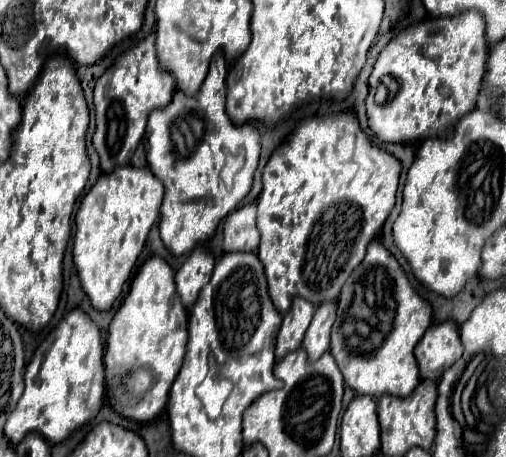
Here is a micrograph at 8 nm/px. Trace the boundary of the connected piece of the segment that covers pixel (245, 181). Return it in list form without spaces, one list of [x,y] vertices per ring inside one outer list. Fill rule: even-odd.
[[[217,51],[217,55],[213,55],[213,59],[211,59],[207,79],[203,81],[201,89],[195,95],[185,95],[181,89],[177,89],[167,107],[161,107],[161,109],[155,109],[149,113],[149,121],[147,121],[147,129],[145,129],[147,165],[155,173],[155,177],[163,181],[163,187],[165,187],[165,197],[163,197],[163,205],[161,205],[159,235],[161,235],[161,241],[165,243],[165,247],[173,255],[189,253],[195,245],[205,243],[213,237],[221,219],[225,219],[235,209],[235,205],[241,203],[241,199],[249,193],[251,183],[253,183],[253,173],[255,173],[257,163],[259,163],[259,151],[261,151],[259,127],[253,127],[253,123],[245,123],[245,127],[241,127],[241,125],[233,125],[227,119],[227,113],[225,113],[225,75],[227,75],[227,59],[225,59],[225,55],[221,55],[221,51]],[[239,151],[245,153],[245,163],[243,163],[241,171],[235,175],[233,185],[227,187],[221,181],[219,173],[225,165],[227,153],[239,153]]]

